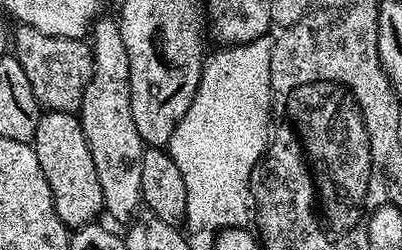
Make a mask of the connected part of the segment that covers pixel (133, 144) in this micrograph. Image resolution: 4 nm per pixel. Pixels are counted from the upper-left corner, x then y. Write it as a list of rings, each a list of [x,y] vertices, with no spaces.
[[[96,19],[89,32],[89,43],[93,74],[85,86],[77,115],[93,154],[93,166],[97,166],[106,215],[111,215],[115,220],[130,221],[136,215],[135,207],[141,204],[141,158],[145,145],[133,122],[131,67],[125,42],[121,42],[118,19]]]

